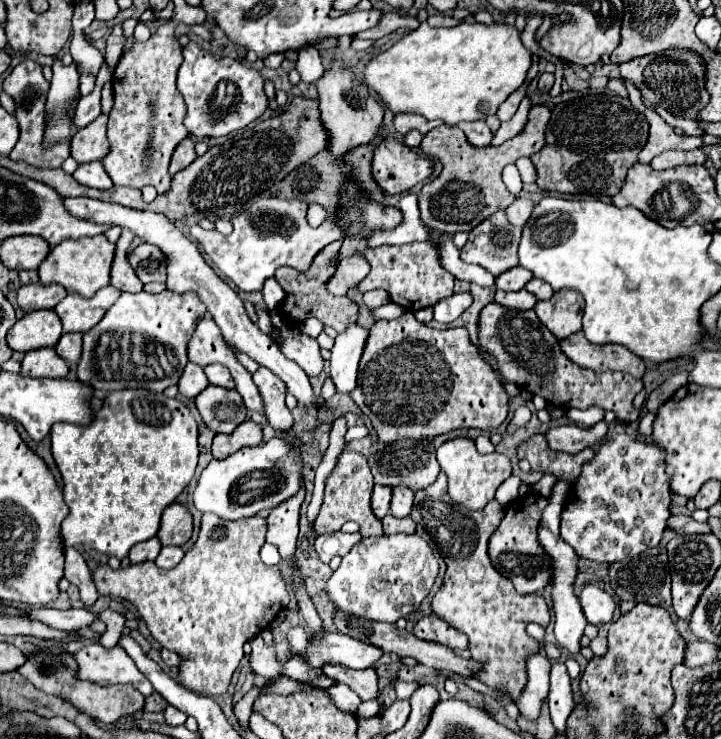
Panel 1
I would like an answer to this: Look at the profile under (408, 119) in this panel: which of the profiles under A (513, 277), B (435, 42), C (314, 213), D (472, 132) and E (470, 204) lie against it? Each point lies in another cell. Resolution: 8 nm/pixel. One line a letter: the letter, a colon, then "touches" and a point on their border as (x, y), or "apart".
A: apart
B: touches (420, 115)
C: apart
D: apart
E: touches (431, 129)

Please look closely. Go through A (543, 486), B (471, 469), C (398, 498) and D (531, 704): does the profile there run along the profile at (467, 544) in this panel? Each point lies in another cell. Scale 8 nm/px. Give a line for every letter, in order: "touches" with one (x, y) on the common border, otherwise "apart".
A: apart
B: touches (459, 503)
C: touches (412, 503)
D: touches (526, 675)

